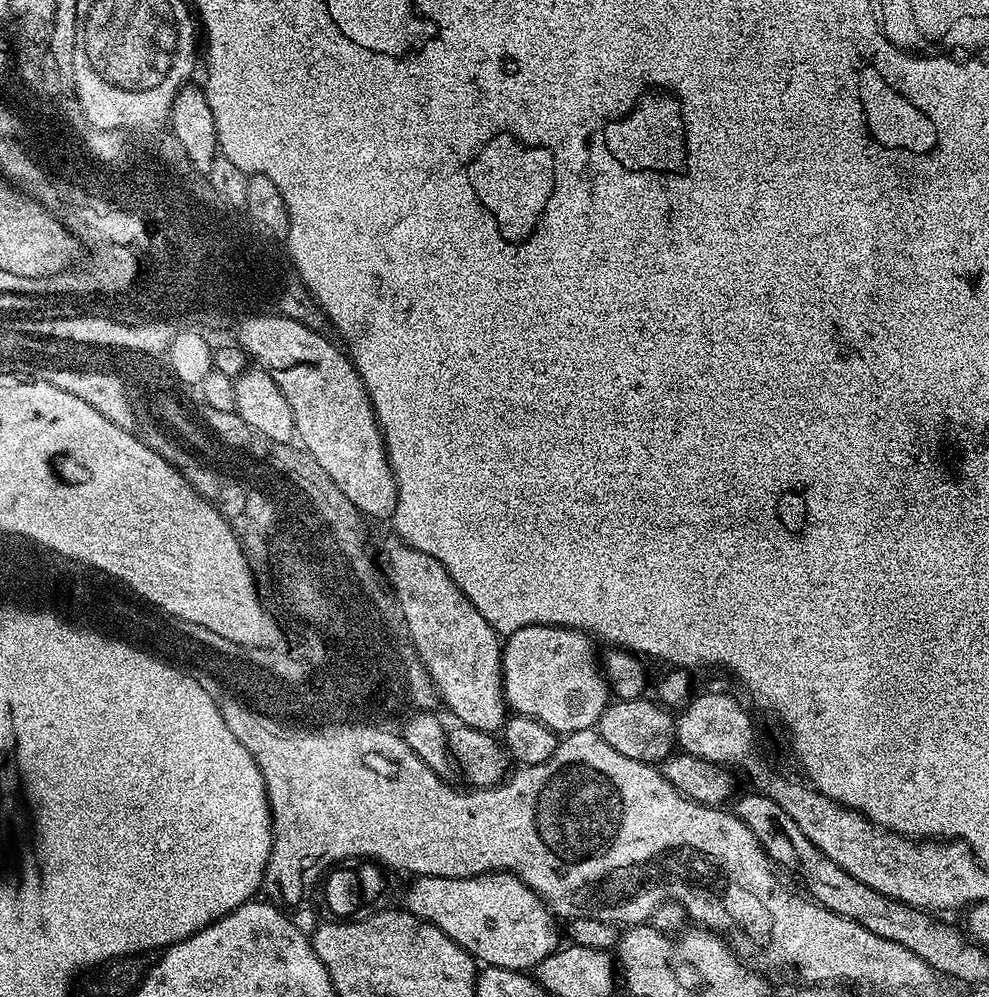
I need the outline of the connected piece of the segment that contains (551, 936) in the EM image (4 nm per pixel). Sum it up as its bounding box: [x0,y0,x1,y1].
[403,872,562,972]

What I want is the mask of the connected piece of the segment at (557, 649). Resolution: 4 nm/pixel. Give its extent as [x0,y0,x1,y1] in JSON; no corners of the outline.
[500,624,610,734]

